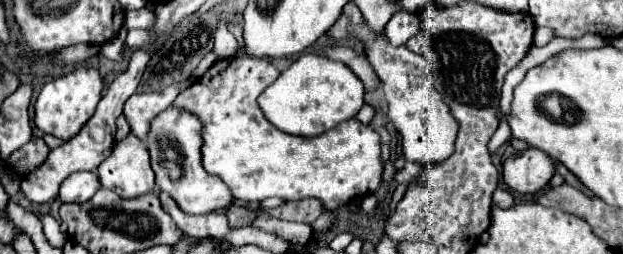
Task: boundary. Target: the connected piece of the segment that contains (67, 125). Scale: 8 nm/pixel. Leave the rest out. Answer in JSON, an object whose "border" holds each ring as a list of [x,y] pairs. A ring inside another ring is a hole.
{"border":[[[81,65],[79,69],[49,81],[41,89],[35,103],[35,125],[43,133],[51,133],[65,141],[71,139],[95,113],[95,107],[101,99],[101,91],[103,91],[103,79],[93,65]]]}

